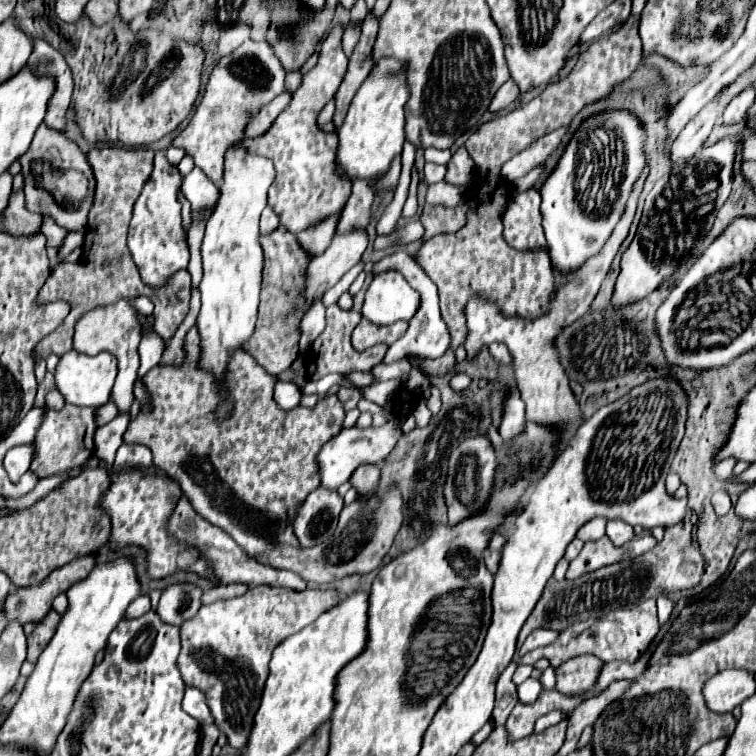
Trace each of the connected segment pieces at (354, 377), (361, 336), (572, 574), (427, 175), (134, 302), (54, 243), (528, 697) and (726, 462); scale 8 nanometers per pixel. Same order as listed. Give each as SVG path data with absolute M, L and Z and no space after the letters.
M348 373L342 379L352 383L352 385L356 385L356 387L366 387L368 383L372 383L372 375L370 373Z
M362 319L360 325L352 333L352 345L356 351L364 351L376 343L392 345L398 337L402 337L402 333L406 333L406 329L408 329L406 321L398 321L398 323L384 327L384 325L374 325L374 323Z
M650 533L642 535L638 541L628 541L622 547L616 547L608 537L602 537L598 541L590 541L582 547L580 555L574 561L570 561L568 579L576 579L582 573L596 571L604 565L634 559L634 557L650 551L654 545L656 545L656 539Z
M426 163L424 165L424 179L426 179L428 185L444 181L444 175L446 175L446 167L436 165L436 163Z
M132 297L132 299L128 299L128 303L134 307L134 309L138 309L144 317L150 317L152 315L152 305L150 305L150 299L148 297Z
M42 215L42 227L40 231L46 235L46 245L50 247L60 247L62 245L62 239L66 235L66 231L62 227L58 227L53 219L47 215Z
M528 677L524 683L518 685L518 699L520 699L520 703L530 705L540 697L542 691L544 691L542 683L538 679L534 679L534 677Z
M722 459L722 461L718 461L716 465L714 465L714 473L716 473L716 477L718 479L726 479L726 477L732 477L732 467L734 467L734 463L736 463L736 459Z

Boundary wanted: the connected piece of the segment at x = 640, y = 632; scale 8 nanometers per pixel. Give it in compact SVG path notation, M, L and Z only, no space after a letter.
M656 599L644 601L640 605L636 605L634 609L618 609L606 617L600 619L590 619L588 627L576 625L576 627L568 627L560 633L558 641L542 647L542 649L534 649L530 653L526 653L524 657L518 657L516 663L528 663L534 665L540 657L546 657L554 667L558 667L560 663L568 661L570 657L582 655L582 653L592 653L596 657L600 657L602 661L628 661L628 663L636 663L646 649L650 647L650 643L654 641L654 637L658 635L660 625L658 625L658 615L656 615Z

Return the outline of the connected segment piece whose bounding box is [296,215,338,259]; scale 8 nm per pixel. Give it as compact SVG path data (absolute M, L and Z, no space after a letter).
M338 215L326 217L326 221L320 221L318 225L312 225L310 229L296 235L300 247L308 253L310 259L318 257L332 241L334 237L334 225L338 223Z

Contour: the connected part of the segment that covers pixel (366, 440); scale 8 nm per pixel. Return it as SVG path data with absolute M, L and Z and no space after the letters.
M388 421L384 427L368 427L368 429L342 429L338 435L334 435L318 453L318 471L320 471L320 485L324 489L332 489L336 491L342 483L346 483L350 479L350 475L354 473L354 469L362 463L362 461L370 461L370 463L378 463L382 461L392 447L396 445L396 441L402 437L402 433L398 431L398 423L396 421Z

